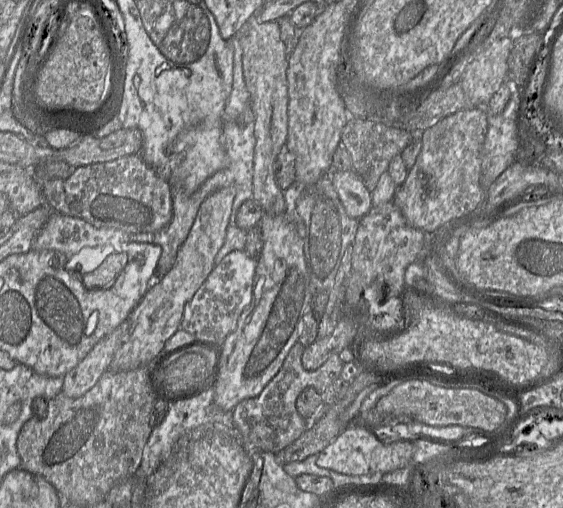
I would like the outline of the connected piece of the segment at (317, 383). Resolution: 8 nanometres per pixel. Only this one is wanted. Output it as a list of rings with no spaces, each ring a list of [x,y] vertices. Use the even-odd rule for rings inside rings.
[[[298,341],[290,349],[279,372],[270,380],[262,392],[255,398],[242,400],[233,409],[233,421],[242,434],[243,447],[249,455],[249,450],[263,450],[278,453],[307,430],[307,421],[302,417],[296,408],[296,399],[299,394],[308,387],[313,387],[321,396],[336,379],[340,377],[343,365],[345,364],[339,354],[332,354],[327,361],[314,371],[306,370],[302,365],[302,354],[305,347]]]

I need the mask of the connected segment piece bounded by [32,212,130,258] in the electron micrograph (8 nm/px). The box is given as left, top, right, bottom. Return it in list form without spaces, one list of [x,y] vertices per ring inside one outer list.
[[[53,212],[32,242],[36,251],[54,250],[71,258],[84,247],[111,245],[124,253],[129,234],[114,228],[95,227],[80,218]]]

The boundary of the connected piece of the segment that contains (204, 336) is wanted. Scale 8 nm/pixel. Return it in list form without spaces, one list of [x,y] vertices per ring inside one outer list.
[[[232,251],[210,272],[184,308],[181,328],[198,340],[222,346],[226,337],[237,326],[237,321],[253,298],[253,279],[257,260],[244,251]]]

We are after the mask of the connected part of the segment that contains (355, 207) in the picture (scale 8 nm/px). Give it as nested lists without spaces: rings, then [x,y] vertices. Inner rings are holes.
[[[332,170],[331,180],[348,216],[360,220],[371,210],[371,191],[356,172]]]

